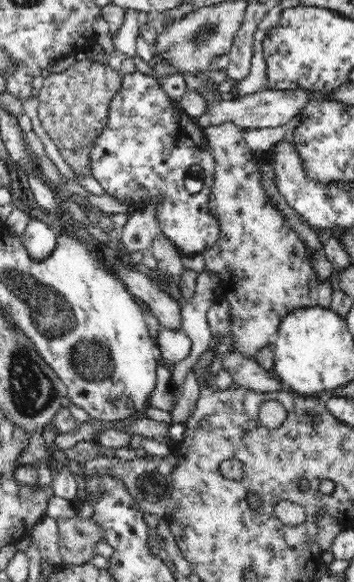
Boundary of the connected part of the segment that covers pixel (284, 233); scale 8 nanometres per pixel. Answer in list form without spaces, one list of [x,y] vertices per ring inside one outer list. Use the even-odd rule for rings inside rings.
[[[225,122],[225,124],[213,125],[204,128],[203,134],[205,135],[205,139],[207,139],[207,147],[209,147],[209,151],[211,151],[213,159],[215,159],[215,179],[211,194],[209,194],[209,209],[211,209],[211,213],[213,213],[213,215],[215,215],[219,221],[220,237],[219,240],[217,240],[217,242],[211,246],[211,248],[207,248],[207,251],[202,252],[201,255],[205,261],[205,269],[211,273],[215,273],[215,275],[219,277],[219,285],[216,292],[219,294],[220,298],[227,300],[227,302],[229,302],[229,306],[231,306],[231,333],[233,333],[233,337],[235,337],[235,344],[233,344],[233,350],[229,350],[229,352],[239,351],[243,353],[243,355],[247,355],[247,357],[253,357],[253,359],[255,359],[258,348],[272,346],[273,339],[275,338],[275,334],[278,331],[281,322],[292,310],[295,310],[296,308],[313,308],[313,306],[317,306],[320,279],[312,268],[311,258],[313,251],[309,249],[303,240],[299,239],[299,235],[297,235],[297,233],[291,229],[289,221],[283,217],[283,213],[279,211],[279,209],[277,209],[273,203],[270,203],[269,198],[267,195],[265,195],[265,190],[261,184],[263,172],[259,167],[259,163],[257,163],[253,158],[254,152],[245,142],[241,129],[233,122]]]

